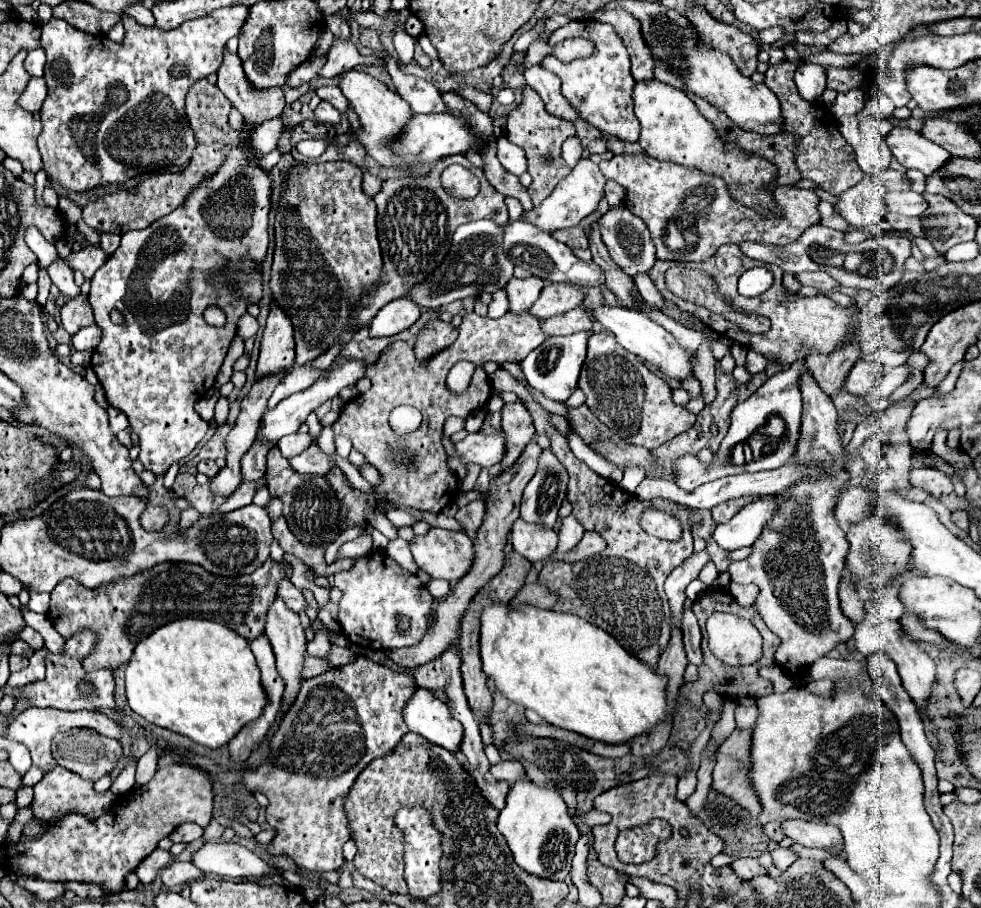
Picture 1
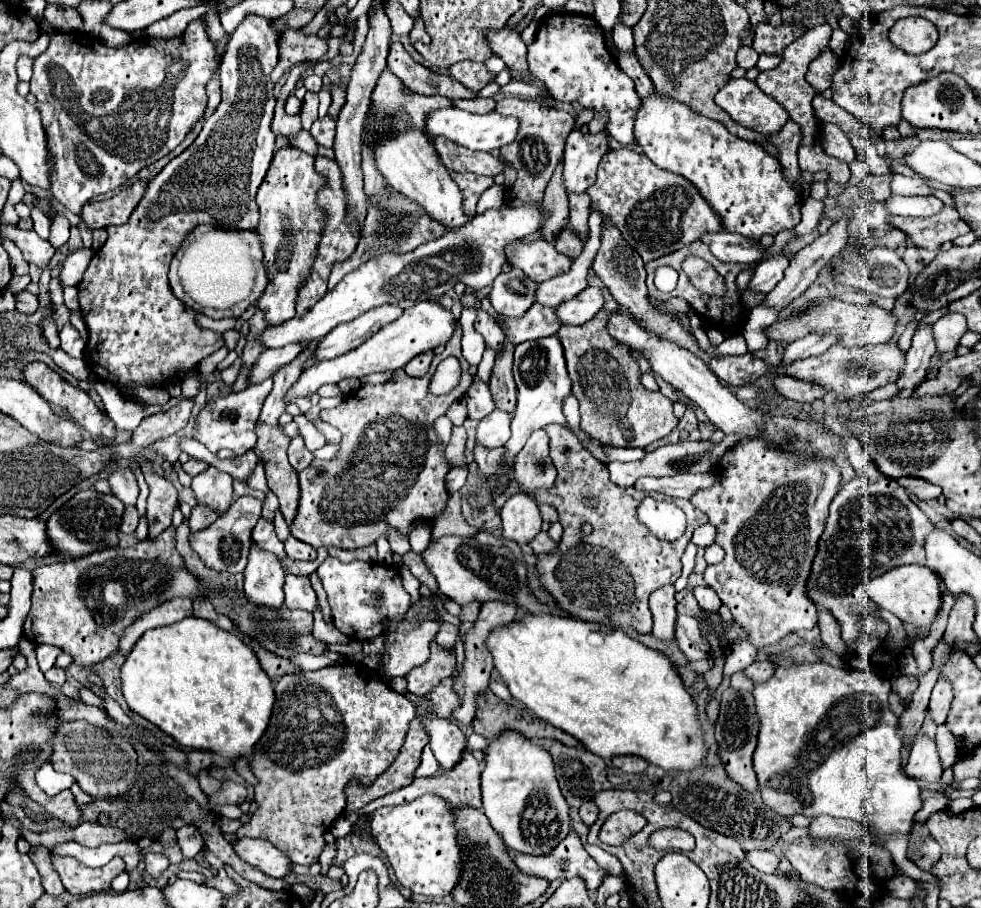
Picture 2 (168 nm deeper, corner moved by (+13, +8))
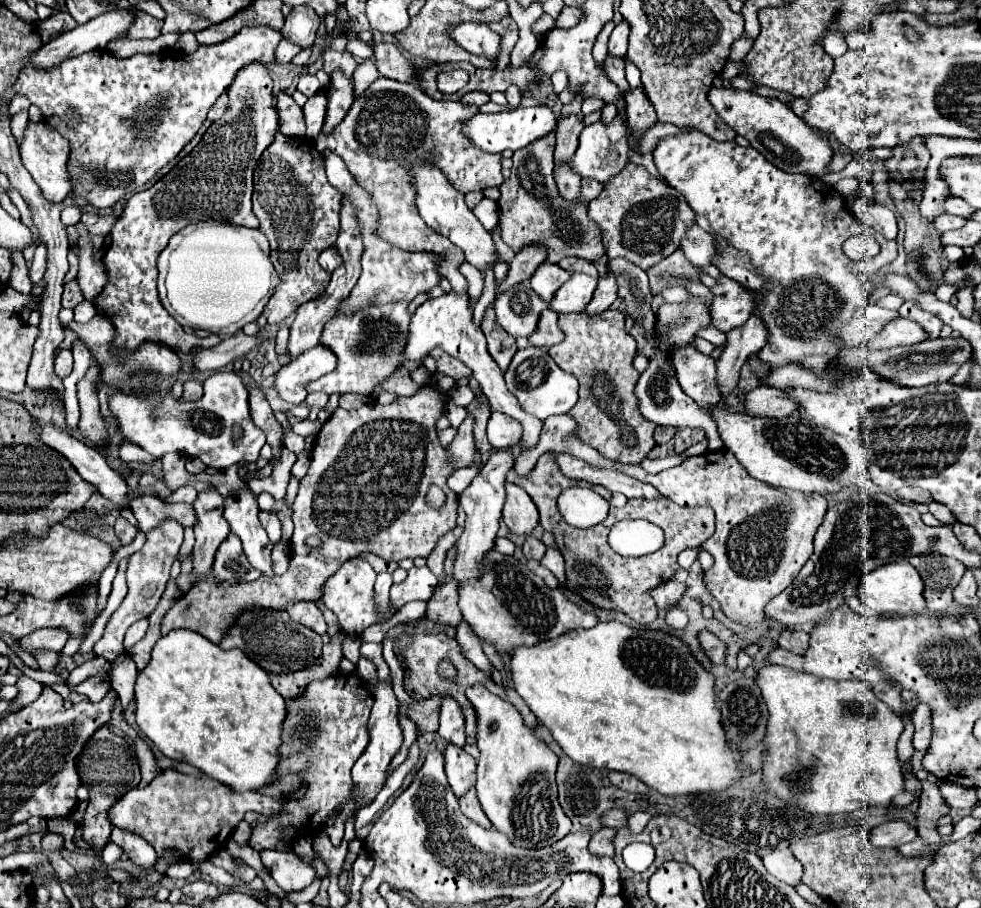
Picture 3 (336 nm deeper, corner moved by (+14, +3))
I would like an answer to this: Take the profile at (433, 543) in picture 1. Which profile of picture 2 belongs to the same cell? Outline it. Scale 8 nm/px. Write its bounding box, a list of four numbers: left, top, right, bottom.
[423,536,551,614]

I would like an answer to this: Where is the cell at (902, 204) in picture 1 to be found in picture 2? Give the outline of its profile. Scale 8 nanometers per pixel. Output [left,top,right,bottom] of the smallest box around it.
[885,194,943,218]

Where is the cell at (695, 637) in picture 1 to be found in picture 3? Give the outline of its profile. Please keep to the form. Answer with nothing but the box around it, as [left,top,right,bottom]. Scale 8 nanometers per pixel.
[698,631,726,665]

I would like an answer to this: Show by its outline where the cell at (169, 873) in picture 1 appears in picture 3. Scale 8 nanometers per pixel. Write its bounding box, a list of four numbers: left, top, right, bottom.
[110,827,156,869]

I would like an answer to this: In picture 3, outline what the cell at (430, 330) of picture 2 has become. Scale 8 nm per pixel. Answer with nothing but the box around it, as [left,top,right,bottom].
[402,293,542,453]

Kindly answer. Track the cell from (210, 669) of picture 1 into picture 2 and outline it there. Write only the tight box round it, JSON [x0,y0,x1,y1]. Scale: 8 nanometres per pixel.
[121,616,275,760]

